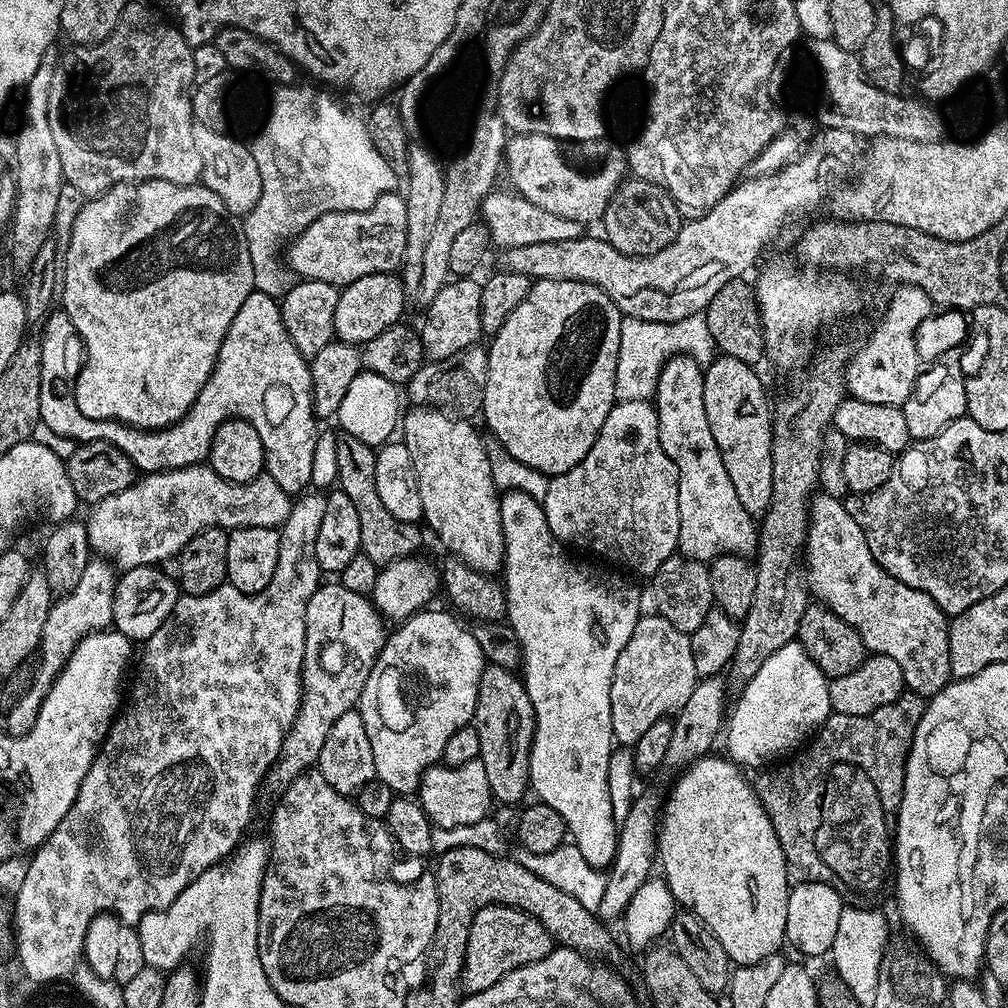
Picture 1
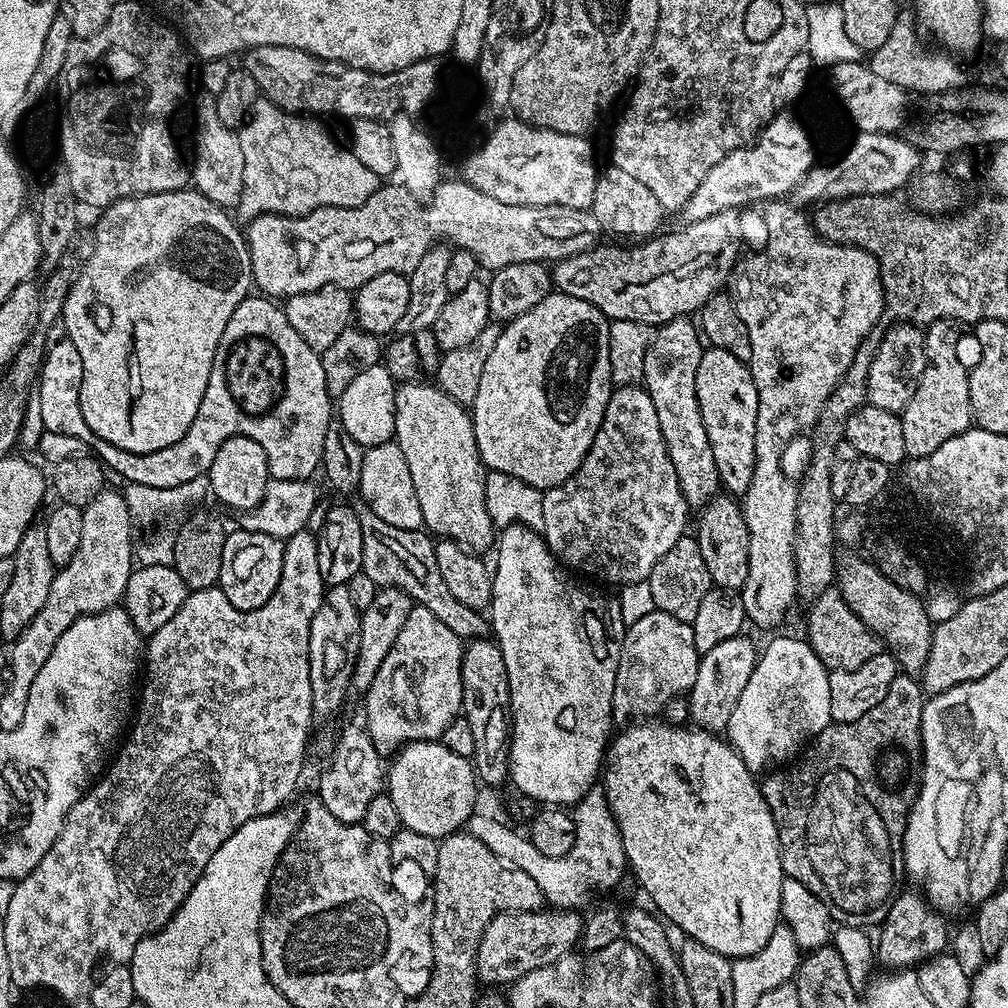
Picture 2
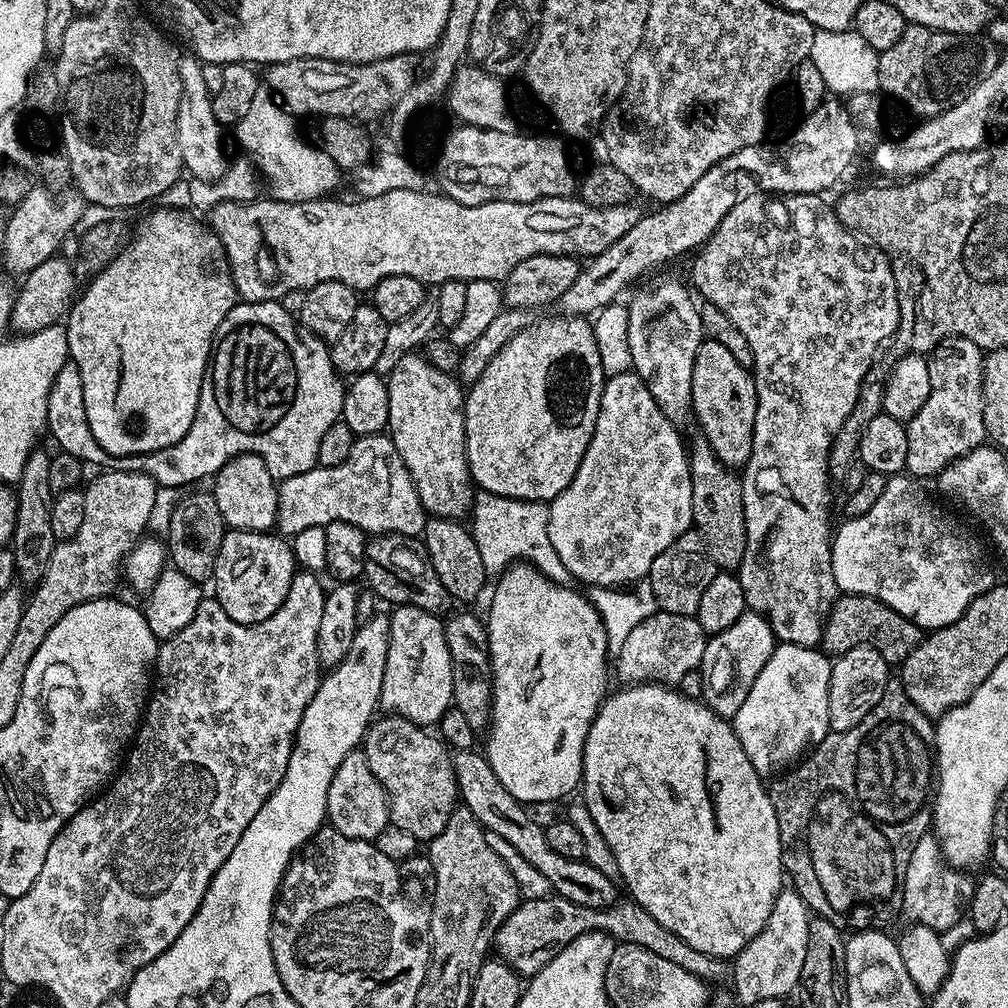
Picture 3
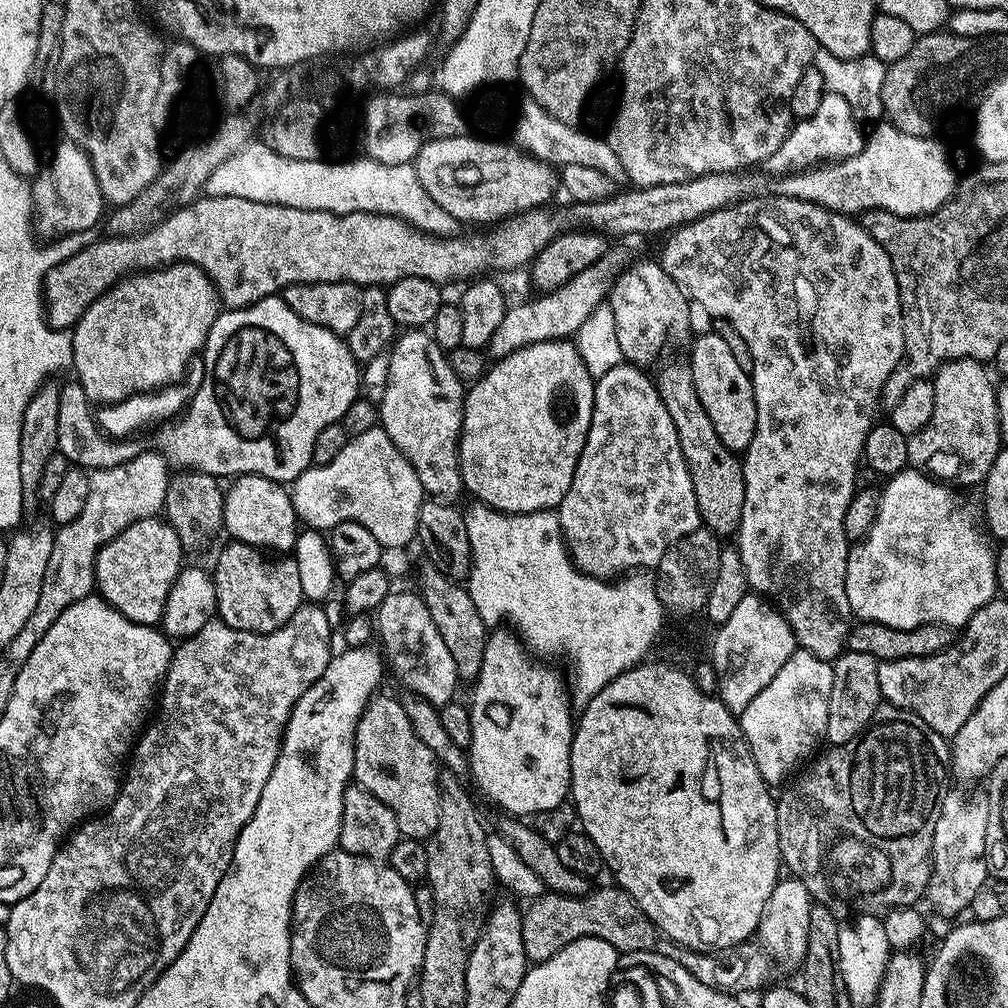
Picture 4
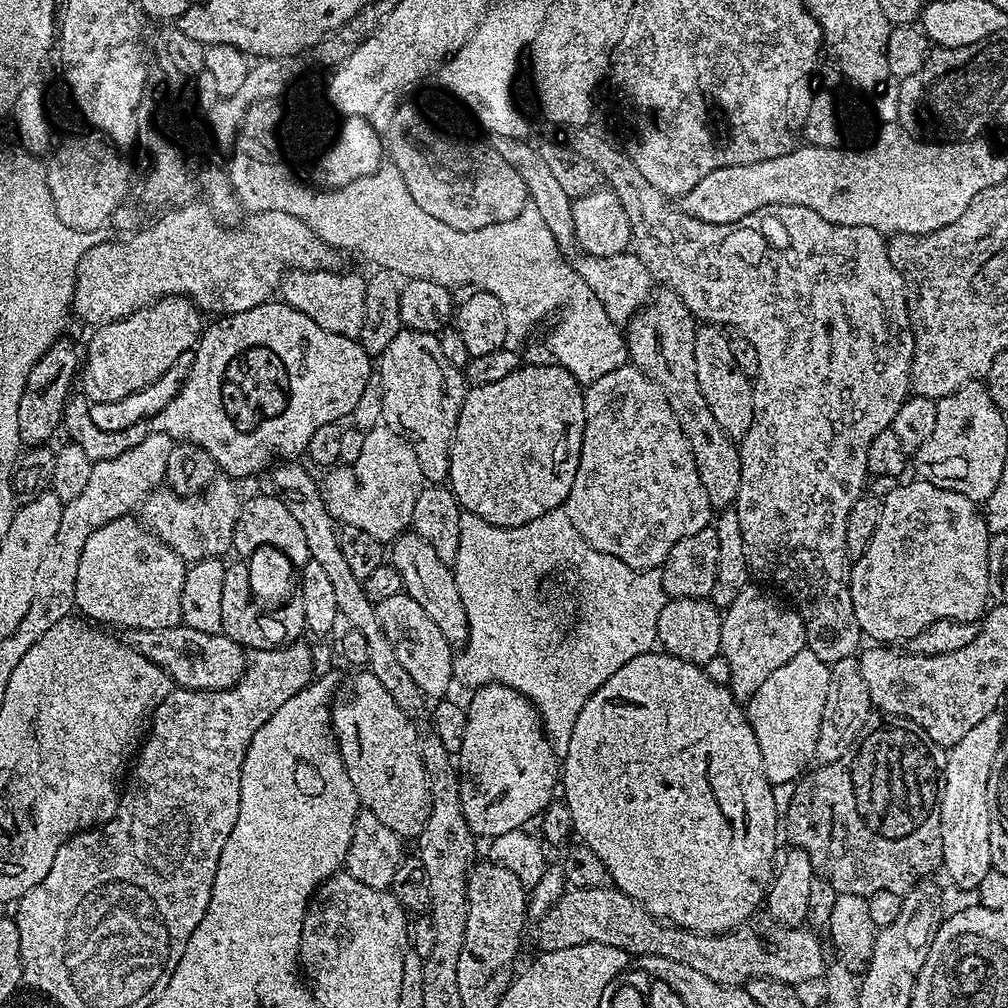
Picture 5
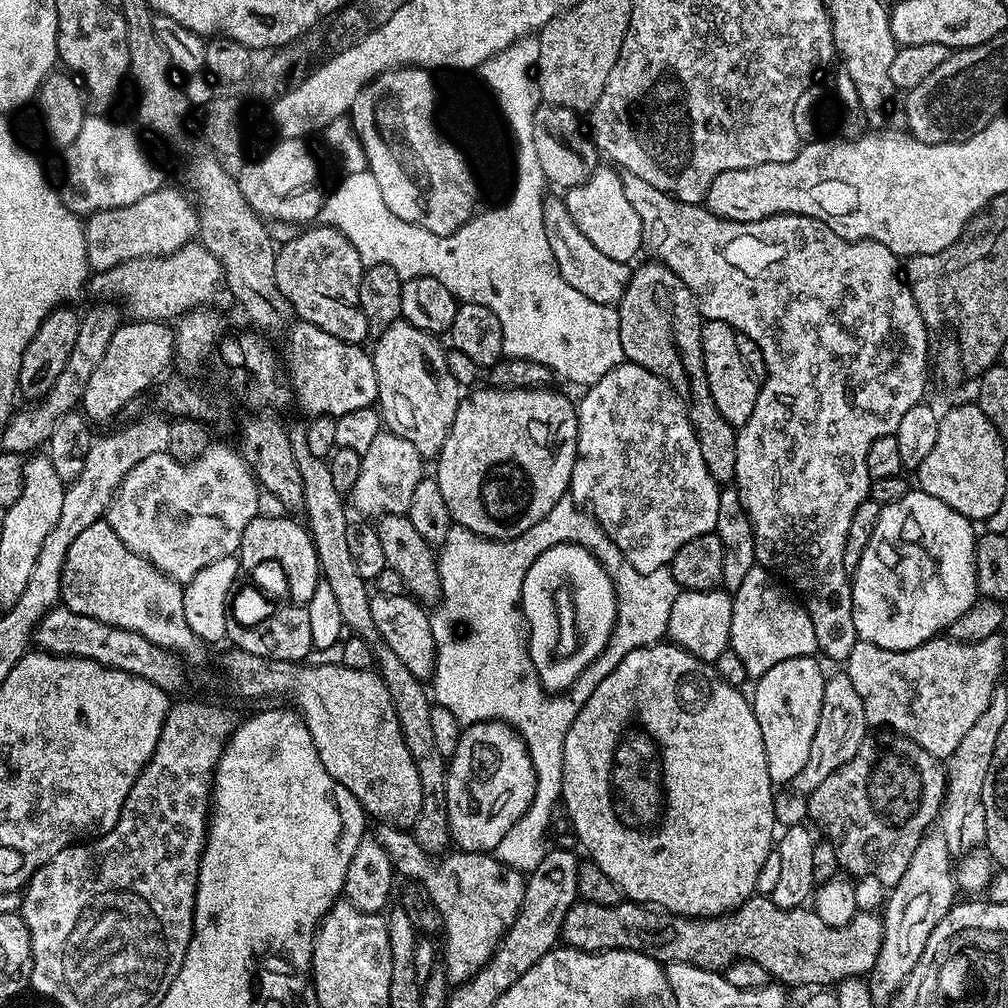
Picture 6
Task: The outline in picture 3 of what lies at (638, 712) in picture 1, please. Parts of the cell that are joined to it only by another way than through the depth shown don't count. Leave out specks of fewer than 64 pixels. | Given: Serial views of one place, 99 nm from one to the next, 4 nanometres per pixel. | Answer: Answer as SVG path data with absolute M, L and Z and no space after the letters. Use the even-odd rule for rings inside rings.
M656 611L644 622L630 630L622 650L616 653L614 672L621 683L660 683L679 685L683 675L699 667L705 654L708 634L702 630L695 616Z

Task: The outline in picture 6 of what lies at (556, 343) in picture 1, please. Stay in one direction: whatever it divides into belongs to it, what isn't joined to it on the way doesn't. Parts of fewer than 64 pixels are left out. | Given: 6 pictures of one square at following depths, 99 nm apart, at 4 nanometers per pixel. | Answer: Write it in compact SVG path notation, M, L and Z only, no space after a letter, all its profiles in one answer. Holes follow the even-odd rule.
M483 387L469 391L461 399L458 410L454 414L454 422L450 426L450 434L442 446L440 455L435 457L436 472L434 472L434 479L438 482L438 490L442 490L442 498L446 498L446 510L450 510L453 525L470 530L488 540L513 540L518 538L518 534L526 534L526 530L539 528L540 523L548 518L550 510L554 510L558 501L569 495L572 475L574 474L574 462L576 461L576 447L578 446L577 405L573 401L571 404L562 393L556 392L557 390L552 388Z

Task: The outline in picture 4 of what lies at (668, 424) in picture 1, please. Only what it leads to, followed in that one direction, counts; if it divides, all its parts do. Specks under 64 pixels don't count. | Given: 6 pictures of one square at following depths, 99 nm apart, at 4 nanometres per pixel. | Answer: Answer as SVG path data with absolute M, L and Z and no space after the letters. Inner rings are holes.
M655 259L627 265L612 284L608 303L614 313L614 328L624 360L637 367L647 367L656 359L672 334L686 337L692 324L691 301Z

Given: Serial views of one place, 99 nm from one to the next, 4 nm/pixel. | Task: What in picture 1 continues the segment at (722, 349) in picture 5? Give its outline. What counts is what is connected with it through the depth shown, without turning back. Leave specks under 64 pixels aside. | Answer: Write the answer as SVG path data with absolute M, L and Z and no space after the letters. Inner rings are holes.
M717 355L703 369L705 410L710 431L722 454L722 466L734 482L738 502L753 514L760 514L772 501L772 415L757 369L733 356Z

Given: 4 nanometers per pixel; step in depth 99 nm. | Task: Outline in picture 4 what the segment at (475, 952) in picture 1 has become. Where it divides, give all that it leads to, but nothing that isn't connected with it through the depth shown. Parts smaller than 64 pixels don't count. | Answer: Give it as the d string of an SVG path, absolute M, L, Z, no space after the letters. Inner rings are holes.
M600 888L592 890L586 896L560 896L549 891L543 896L537 896L523 909L522 942L529 961L539 962L558 954L570 942L578 942L578 938L593 936L602 938L602 942L610 942L617 953L631 954L634 952L656 952L659 956L674 958L678 966L686 966L698 982L706 982L708 988L719 992L752 992L763 989L769 983L768 975L774 969L763 947L756 942L735 944L717 952L699 952L693 948L674 942L644 913L634 902L634 898L623 888Z

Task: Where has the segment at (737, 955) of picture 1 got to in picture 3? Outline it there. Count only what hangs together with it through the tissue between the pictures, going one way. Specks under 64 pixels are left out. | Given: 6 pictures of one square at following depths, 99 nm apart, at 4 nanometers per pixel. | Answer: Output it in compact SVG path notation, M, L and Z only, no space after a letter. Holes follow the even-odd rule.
M629 684L620 689L621 692L613 691L600 701L600 708L586 734L582 758L582 801L589 808L590 816L602 838L606 840L607 846L610 846L614 862L618 862L619 879L624 880L625 886L628 887L627 895L637 904L641 904L655 920L662 922L666 930L678 934L682 942L694 946L694 950L711 956L734 958L759 934L762 926L766 926L766 918L770 918L776 895L782 891L783 884L780 883L786 880L778 818L774 814L769 789L754 770L754 766L750 766L750 758L746 758L746 750L742 750L742 742L738 742L735 727L725 717L710 710L707 704L686 698L675 687L667 684Z

